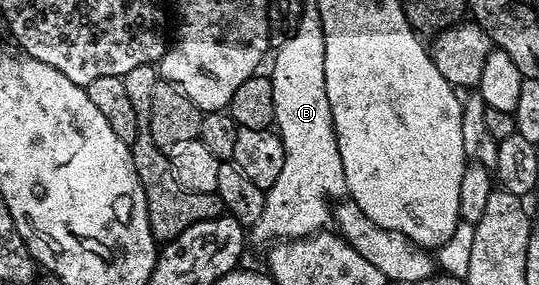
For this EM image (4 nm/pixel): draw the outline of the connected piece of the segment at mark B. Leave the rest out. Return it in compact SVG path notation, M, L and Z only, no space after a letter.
M275 51L273 63L269 70L275 106L273 127L285 149L285 165L281 165L281 177L265 192L265 209L249 231L250 238L252 235L266 245L322 232L333 219L331 195L339 197L347 190L325 93L325 55L281 55Z

